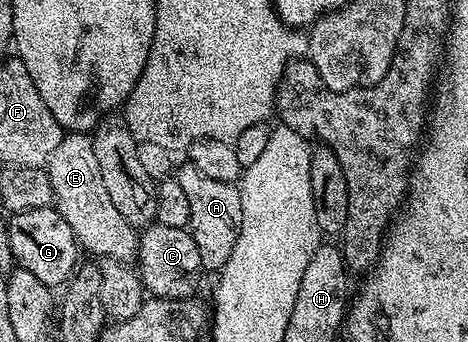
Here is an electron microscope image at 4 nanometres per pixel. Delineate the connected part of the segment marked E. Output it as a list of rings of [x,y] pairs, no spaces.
[[[67,132],[63,137],[61,146],[53,150],[50,155],[50,162],[47,167],[50,178],[50,185],[53,186],[55,202],[53,207],[69,222],[69,230],[73,230],[75,241],[79,243],[80,249],[84,253],[92,252],[95,258],[106,258],[118,260],[120,262],[131,262],[139,254],[139,238],[136,229],[131,227],[125,218],[121,218],[121,213],[117,211],[117,206],[113,206],[109,194],[105,194],[105,182],[101,182],[101,166],[97,166],[97,154],[93,150],[93,139],[85,132]]]

